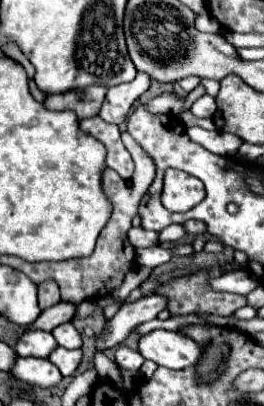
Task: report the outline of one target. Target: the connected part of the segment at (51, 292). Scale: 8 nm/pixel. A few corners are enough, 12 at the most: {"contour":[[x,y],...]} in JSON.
{"contour":[[53,281],[39,285],[39,307],[49,309],[61,301]]}

